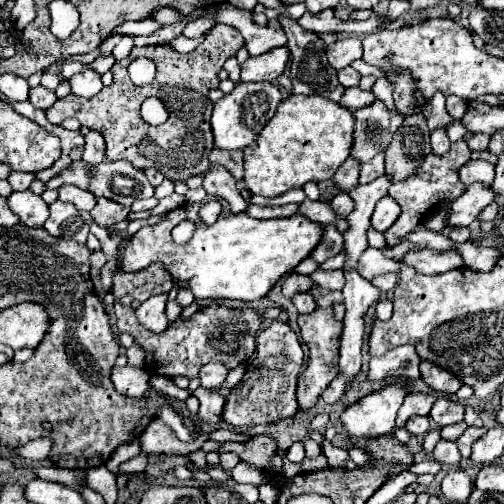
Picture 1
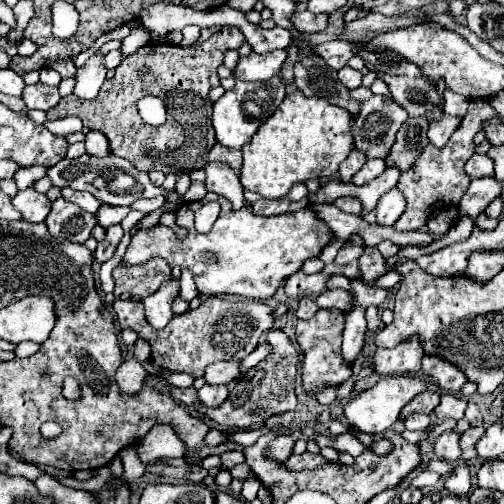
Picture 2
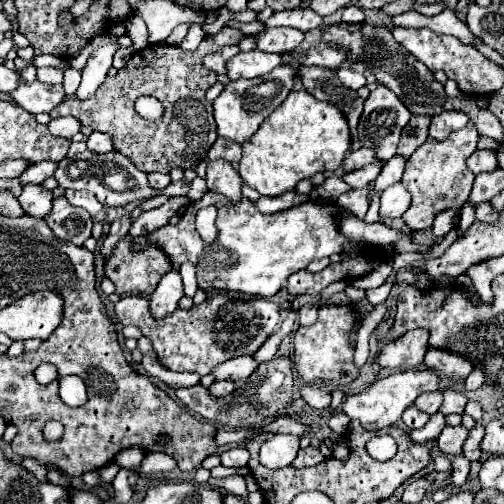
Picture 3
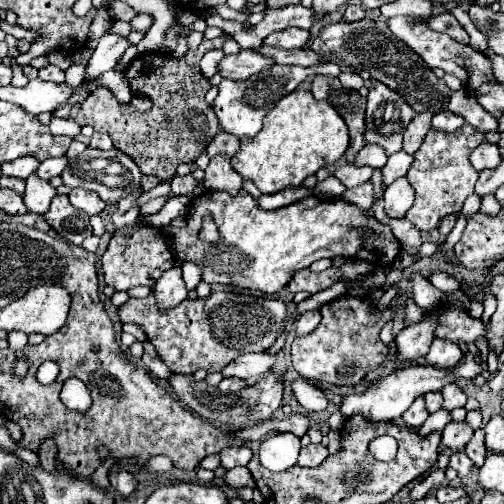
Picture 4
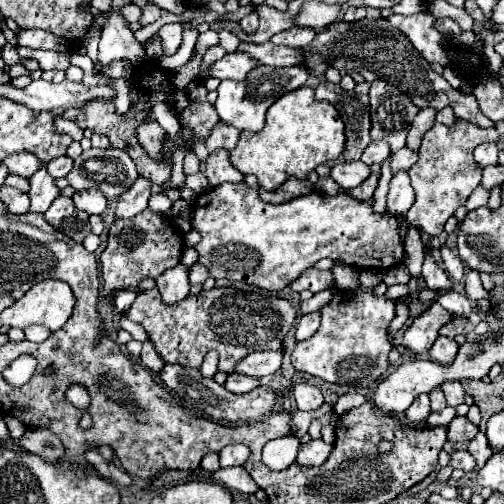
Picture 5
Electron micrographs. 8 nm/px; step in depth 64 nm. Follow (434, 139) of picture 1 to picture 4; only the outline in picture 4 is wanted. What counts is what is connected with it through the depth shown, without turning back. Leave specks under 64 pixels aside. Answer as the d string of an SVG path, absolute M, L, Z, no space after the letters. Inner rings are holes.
M448 110L438 112L438 114L434 114L434 118L432 118L432 126L434 126L436 130L454 132L454 130L460 128L462 124L464 124L464 120L462 120L460 116L456 116L454 112L448 112Z

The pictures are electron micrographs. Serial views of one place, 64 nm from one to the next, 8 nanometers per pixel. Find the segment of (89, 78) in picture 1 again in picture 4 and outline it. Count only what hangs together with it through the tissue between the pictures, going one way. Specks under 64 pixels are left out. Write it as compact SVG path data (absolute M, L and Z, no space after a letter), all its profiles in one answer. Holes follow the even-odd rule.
M106 32L100 38L100 44L98 44L96 52L90 58L86 74L90 78L98 78L100 74L112 70L118 64L120 56L126 52L128 46L132 46L132 44L130 44L130 40L126 36L118 36L114 32Z

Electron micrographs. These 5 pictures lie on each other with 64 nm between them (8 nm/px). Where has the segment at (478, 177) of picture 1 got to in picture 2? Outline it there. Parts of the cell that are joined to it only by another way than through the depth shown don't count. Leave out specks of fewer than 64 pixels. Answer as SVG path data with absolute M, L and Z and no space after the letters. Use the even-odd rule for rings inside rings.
M474 154L464 170L468 172L470 178L482 178L482 176L494 176L494 164L492 164L492 158L488 154Z

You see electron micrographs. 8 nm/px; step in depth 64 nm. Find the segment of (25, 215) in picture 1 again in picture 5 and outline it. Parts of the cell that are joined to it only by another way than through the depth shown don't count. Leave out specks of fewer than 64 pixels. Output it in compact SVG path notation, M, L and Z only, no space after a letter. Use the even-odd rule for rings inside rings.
M42 164L40 170L32 176L28 196L32 200L32 206L30 206L32 212L48 210L52 200L56 200L60 196L60 188L54 184L54 178L48 174L46 164Z

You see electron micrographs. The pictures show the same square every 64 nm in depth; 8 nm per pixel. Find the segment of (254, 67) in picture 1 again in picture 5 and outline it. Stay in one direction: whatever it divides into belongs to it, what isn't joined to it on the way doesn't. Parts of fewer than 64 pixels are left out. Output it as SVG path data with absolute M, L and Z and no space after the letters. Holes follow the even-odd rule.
M232 52L212 64L210 76L218 80L244 80L248 70L256 66L258 66L256 60L252 60L250 56L244 56L244 52Z

